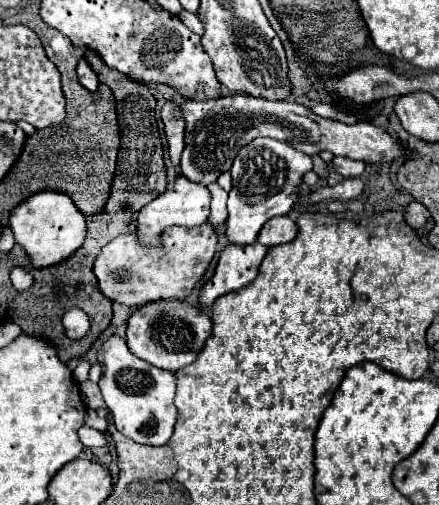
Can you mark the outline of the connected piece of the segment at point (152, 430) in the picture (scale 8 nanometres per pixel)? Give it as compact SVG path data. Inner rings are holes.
M111 335L101 349L97 351L97 359L101 363L101 379L99 387L103 399L113 413L113 423L119 433L133 439L135 443L145 445L163 445L171 439L173 427L177 421L175 399L175 375L157 367L151 367L147 361L135 357L125 339L119 335Z

